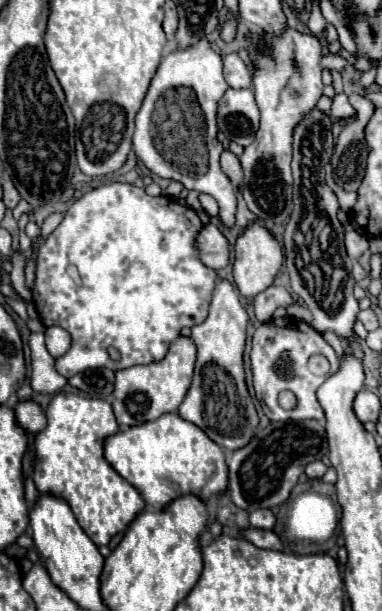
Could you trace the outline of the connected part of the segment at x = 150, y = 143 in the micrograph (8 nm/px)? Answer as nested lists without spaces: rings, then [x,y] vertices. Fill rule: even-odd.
[[[200,40],[188,50],[168,54],[160,62],[142,108],[136,114],[132,150],[152,174],[166,180],[176,180],[188,190],[206,192],[216,198],[222,226],[232,228],[236,224],[236,196],[228,176],[224,176],[220,170],[218,160],[222,154],[222,144],[216,140],[216,104],[226,90],[228,84],[222,76],[222,58],[210,48],[208,40]]]

